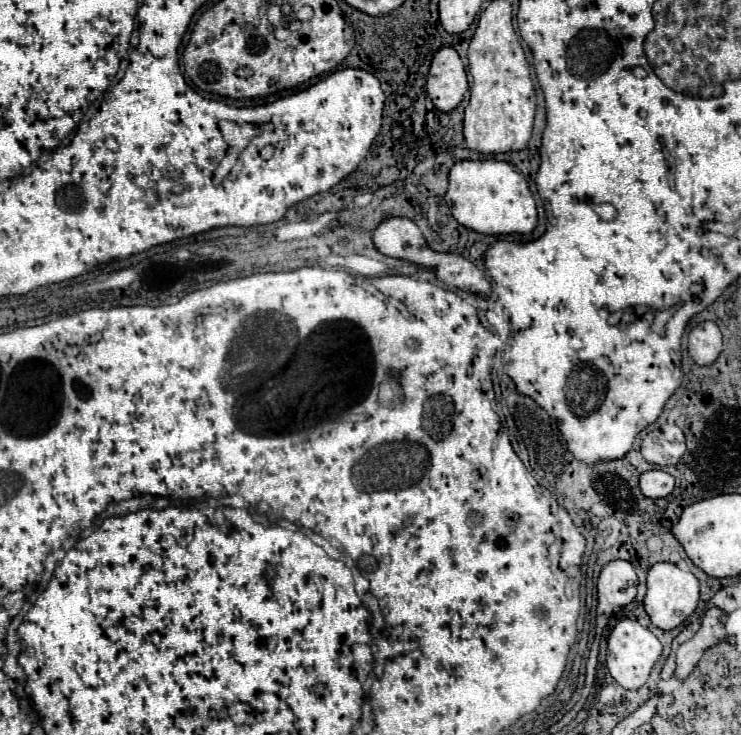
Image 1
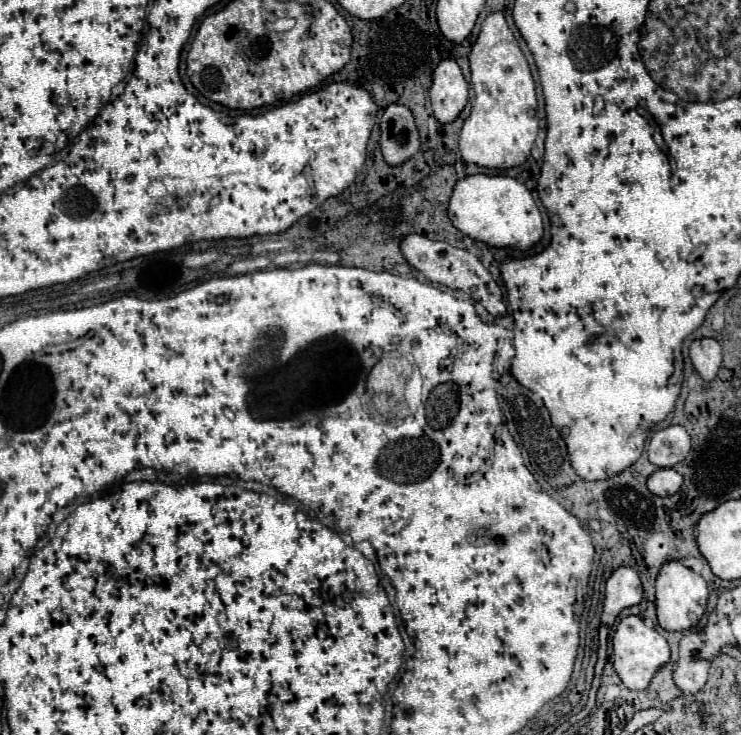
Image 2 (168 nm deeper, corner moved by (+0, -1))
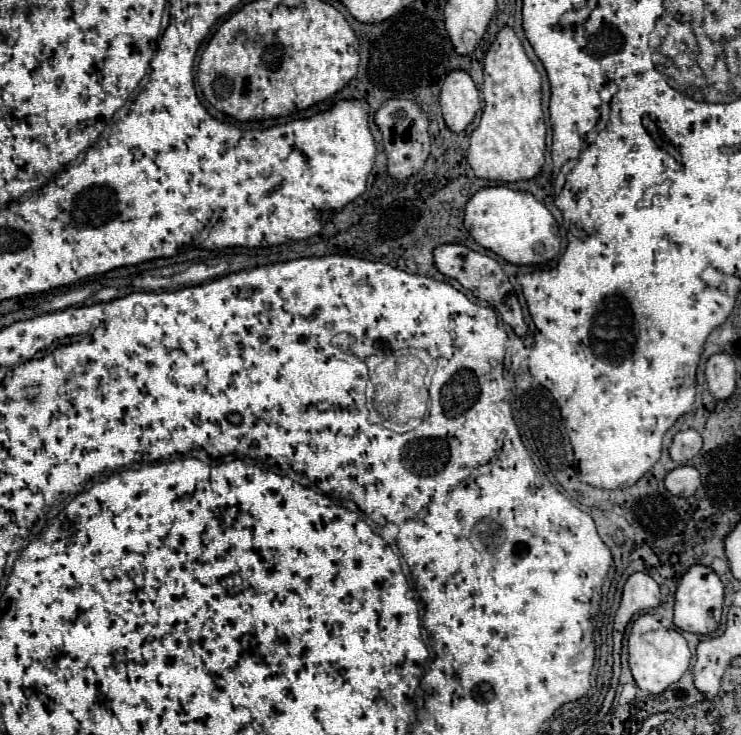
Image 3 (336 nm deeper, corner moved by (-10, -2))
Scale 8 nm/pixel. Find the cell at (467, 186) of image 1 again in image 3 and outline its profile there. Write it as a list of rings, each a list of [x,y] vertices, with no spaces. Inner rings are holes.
[[[493,186],[493,188],[481,188],[465,208],[465,228],[475,238],[479,246],[485,250],[495,252],[503,260],[515,266],[533,266],[533,264],[547,264],[559,254],[559,238],[557,238],[557,226],[553,214],[531,194],[527,192],[515,192],[507,186]]]

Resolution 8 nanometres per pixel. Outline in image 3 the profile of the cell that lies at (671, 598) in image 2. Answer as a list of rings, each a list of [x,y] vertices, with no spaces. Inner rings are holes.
[[[691,566],[681,582],[679,588],[675,592],[675,626],[693,634],[711,634],[719,628],[721,624],[721,614],[723,614],[723,596],[725,596],[725,588],[723,582],[719,580],[719,576],[709,568],[709,566]]]

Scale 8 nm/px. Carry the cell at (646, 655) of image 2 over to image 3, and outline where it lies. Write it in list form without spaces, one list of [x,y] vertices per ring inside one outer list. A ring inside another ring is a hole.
[[[643,614],[633,622],[629,634],[629,666],[637,686],[651,694],[661,694],[667,686],[679,682],[679,678],[689,670],[691,652],[687,640],[677,630],[663,628],[657,618]]]

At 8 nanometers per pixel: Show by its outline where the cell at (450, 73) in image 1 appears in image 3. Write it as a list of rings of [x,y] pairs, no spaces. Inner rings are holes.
[[[455,70],[447,74],[441,86],[439,104],[449,130],[455,134],[463,132],[473,122],[477,110],[481,108],[479,92],[471,76],[463,70]]]

